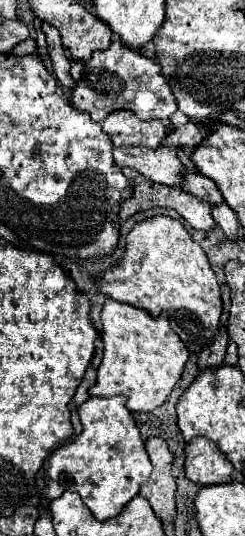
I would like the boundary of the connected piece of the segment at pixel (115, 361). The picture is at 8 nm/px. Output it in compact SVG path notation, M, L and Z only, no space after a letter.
M108 299L102 307L100 317L104 357L98 367L98 379L88 389L90 395L126 395L130 411L154 411L166 401L182 375L184 363L188 361L186 345L172 331L168 315L164 313L152 317L152 313L146 309Z

